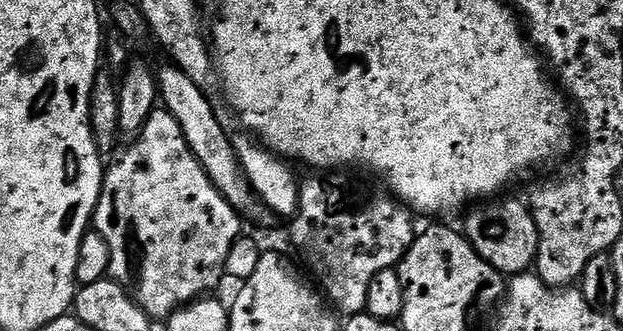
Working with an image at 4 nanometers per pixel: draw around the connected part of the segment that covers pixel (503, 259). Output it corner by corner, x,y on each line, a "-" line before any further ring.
493,199
488,203
481,203
470,208
464,214
466,215
465,226
463,226
464,235
473,244
477,254
503,275
530,272
537,260
539,247
539,235
533,214
524,200
501,200
505,199

